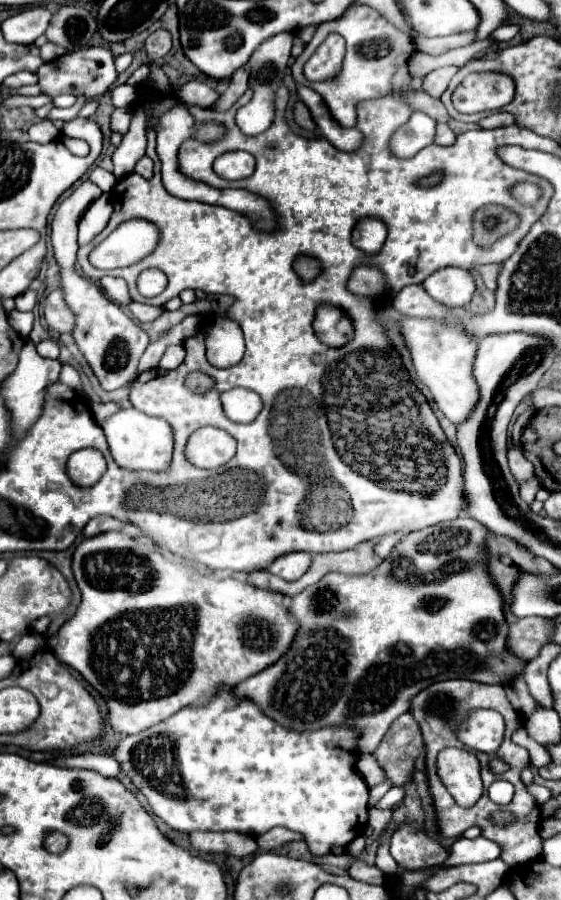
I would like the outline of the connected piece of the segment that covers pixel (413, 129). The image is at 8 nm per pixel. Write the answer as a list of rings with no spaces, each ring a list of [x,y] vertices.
[[[414,111],[410,121],[392,137],[392,153],[398,157],[414,157],[422,147],[430,145],[436,135],[436,121],[422,111]]]

